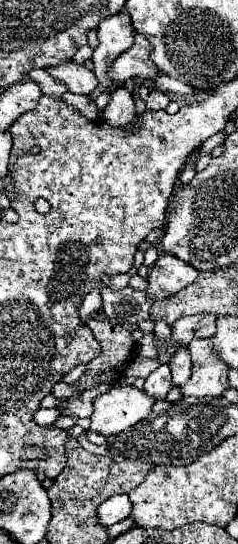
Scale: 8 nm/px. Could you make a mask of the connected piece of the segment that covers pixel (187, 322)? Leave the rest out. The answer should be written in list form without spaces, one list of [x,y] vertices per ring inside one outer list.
[[[185,316],[171,328],[171,340],[177,346],[187,346],[195,338],[211,338],[215,334],[215,318],[209,316]]]

